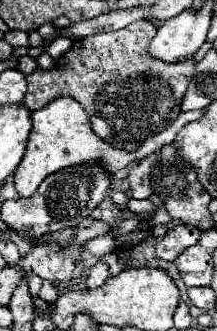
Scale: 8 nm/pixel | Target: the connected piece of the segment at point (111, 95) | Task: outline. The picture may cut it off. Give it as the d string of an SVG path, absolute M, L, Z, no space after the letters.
M142 19L142 21L130 23L128 27L124 27L120 31L94 33L90 37L84 37L82 41L74 41L70 51L66 55L62 55L64 61L60 61L58 65L54 65L48 71L38 69L38 71L26 75L28 89L26 89L22 103L30 111L36 111L36 109L46 107L50 101L54 101L58 97L72 97L84 107L84 111L88 113L88 117L92 121L92 129L100 139L104 139L112 147L136 151L148 137L164 131L178 117L182 97L184 97L190 77L194 75L194 69L196 69L196 65L190 59L174 63L174 65L166 65L164 61L154 61L148 55L148 43L154 37L154 33L156 33L156 27Z

